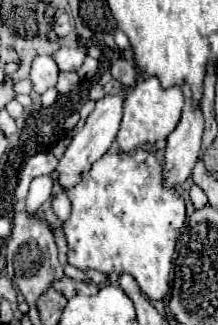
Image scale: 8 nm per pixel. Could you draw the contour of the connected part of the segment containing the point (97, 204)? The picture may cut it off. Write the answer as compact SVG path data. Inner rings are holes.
M141 147L131 153L105 153L91 169L81 177L73 189L65 191L71 201L71 215L63 221L63 231L67 237L67 261L81 271L101 271L101 273L131 273L141 287L141 291L151 301L161 301L171 285L171 267L175 243L184 226L187 215L183 197L177 189L165 189L165 177L161 177L161 161L155 149Z

